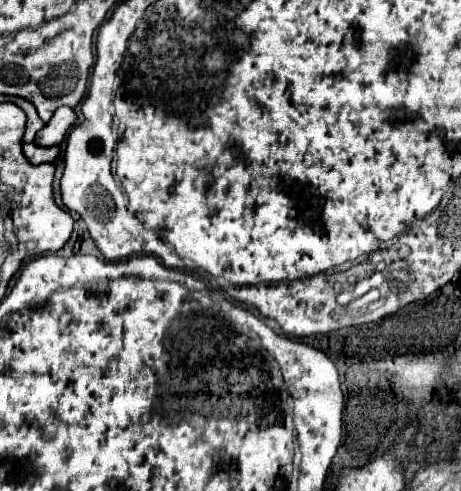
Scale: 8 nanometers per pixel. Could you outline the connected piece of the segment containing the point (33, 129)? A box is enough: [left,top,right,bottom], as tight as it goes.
[19,98,45,142]

